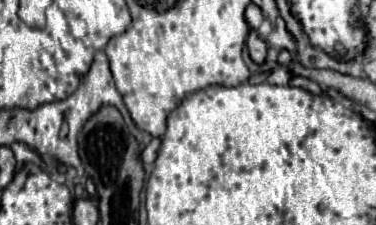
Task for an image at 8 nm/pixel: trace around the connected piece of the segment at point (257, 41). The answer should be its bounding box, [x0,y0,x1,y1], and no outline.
[247,30,267,63]

